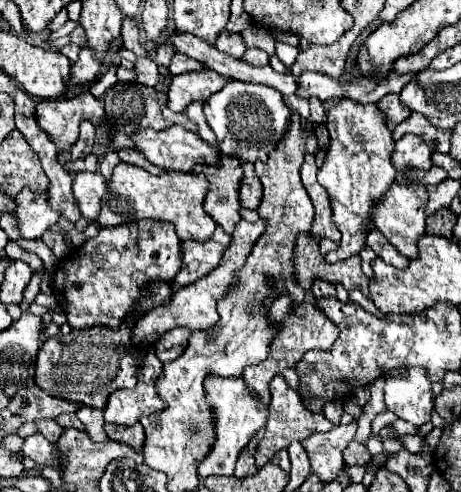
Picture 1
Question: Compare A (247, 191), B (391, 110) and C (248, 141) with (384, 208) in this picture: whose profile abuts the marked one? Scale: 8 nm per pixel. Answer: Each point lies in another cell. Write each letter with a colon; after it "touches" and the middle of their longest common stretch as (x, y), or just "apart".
A: apart
B: apart
C: apart

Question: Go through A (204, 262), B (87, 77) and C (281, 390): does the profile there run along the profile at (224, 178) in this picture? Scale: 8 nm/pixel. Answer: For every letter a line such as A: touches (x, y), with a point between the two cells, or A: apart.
A: touches (223, 229)
B: apart
C: apart

